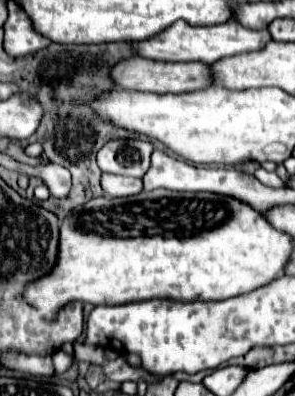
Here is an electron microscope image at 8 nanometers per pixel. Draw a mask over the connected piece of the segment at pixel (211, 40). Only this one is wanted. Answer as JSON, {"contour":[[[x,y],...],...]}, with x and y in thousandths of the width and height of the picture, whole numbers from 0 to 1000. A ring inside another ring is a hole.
{"contour":[[[593,56],[566,86],[539,86],[539,96],[512,96],[512,106],[458,106],[451,116],[471,116],[471,141],[512,152],[729,162],[763,141],[892,126],[905,106],[919,106],[912,76],[851,76],[810,56],[763,56],[756,66],[634,66],[627,56]]]}

